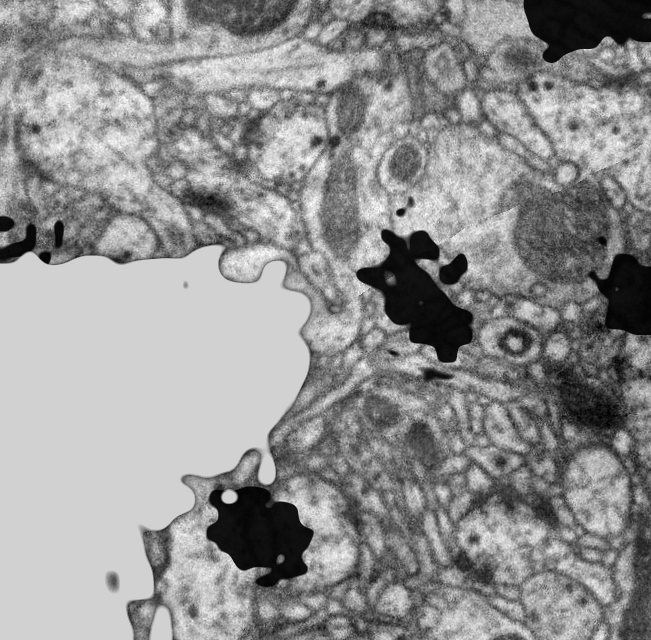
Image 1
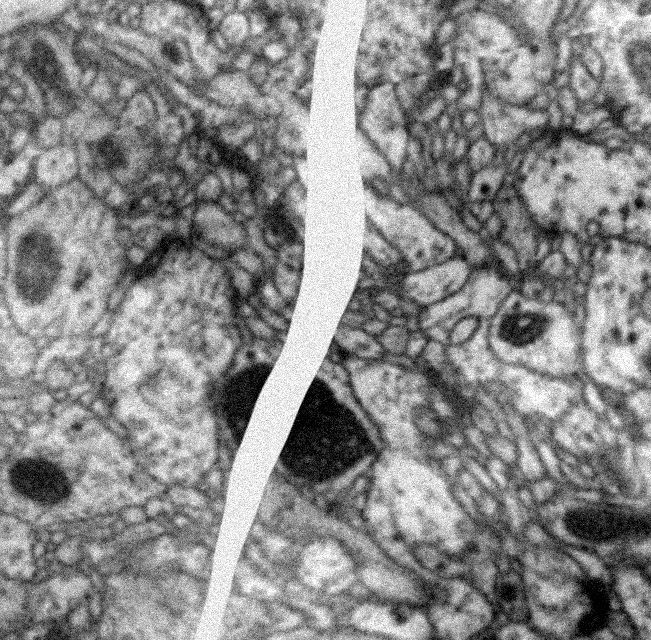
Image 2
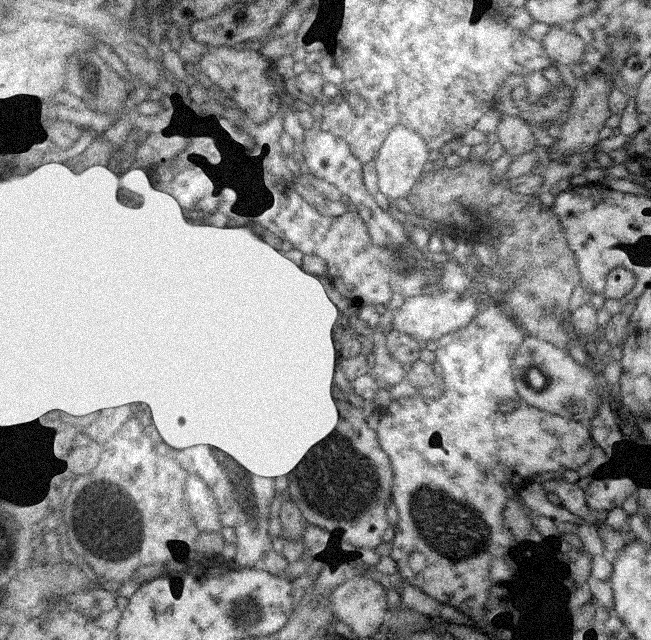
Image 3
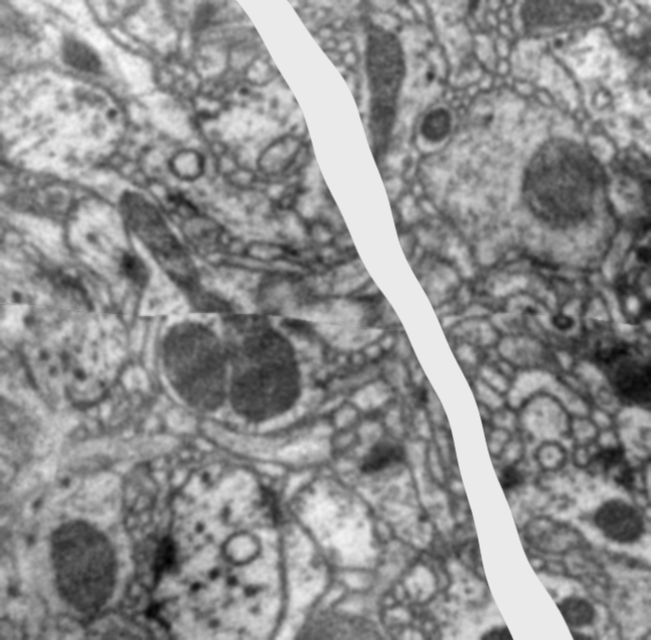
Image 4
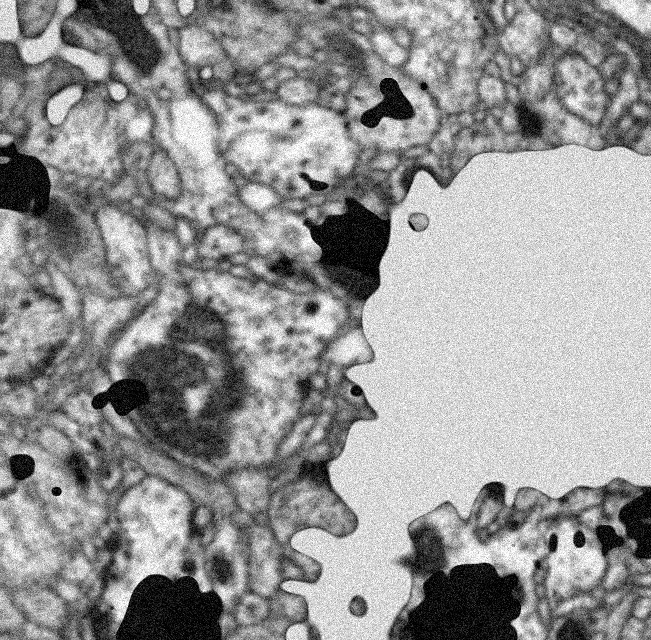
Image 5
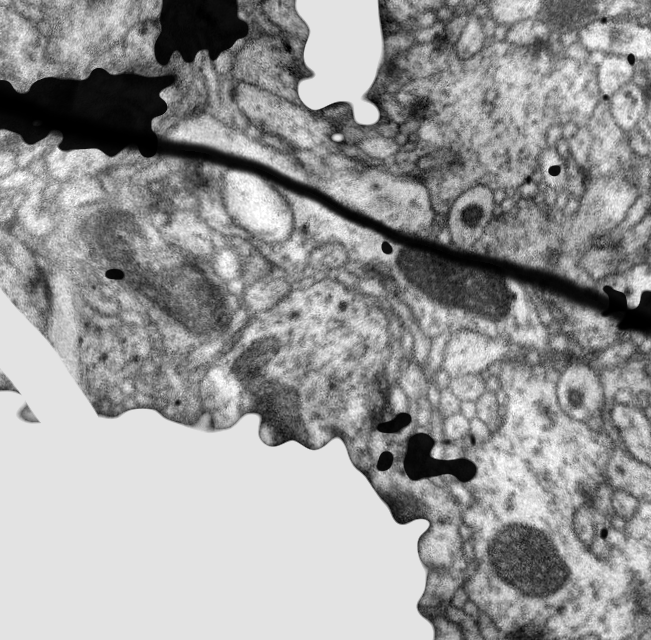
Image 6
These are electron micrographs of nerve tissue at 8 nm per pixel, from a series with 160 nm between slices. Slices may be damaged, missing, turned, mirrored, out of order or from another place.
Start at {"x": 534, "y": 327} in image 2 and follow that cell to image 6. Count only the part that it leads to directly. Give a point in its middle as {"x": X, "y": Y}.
{"x": 580, "y": 393}

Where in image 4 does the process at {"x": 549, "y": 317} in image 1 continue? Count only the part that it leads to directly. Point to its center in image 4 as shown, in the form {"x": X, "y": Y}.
{"x": 434, "y": 236}

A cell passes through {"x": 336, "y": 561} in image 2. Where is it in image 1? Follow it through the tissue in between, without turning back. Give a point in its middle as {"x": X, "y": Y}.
{"x": 396, "y": 602}

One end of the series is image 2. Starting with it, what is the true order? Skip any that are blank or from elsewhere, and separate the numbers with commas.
2, 3, 6, 5, 4, 1

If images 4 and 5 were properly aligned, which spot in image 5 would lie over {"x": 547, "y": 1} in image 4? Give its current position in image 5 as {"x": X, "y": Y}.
{"x": 544, "y": 40}

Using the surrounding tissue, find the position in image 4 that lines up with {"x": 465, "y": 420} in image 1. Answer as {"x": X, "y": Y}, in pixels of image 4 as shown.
{"x": 516, "y": 406}

